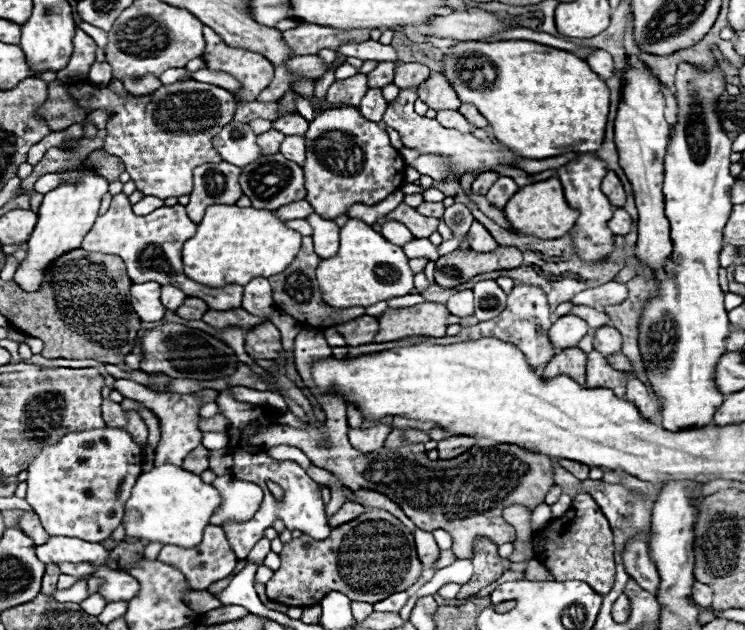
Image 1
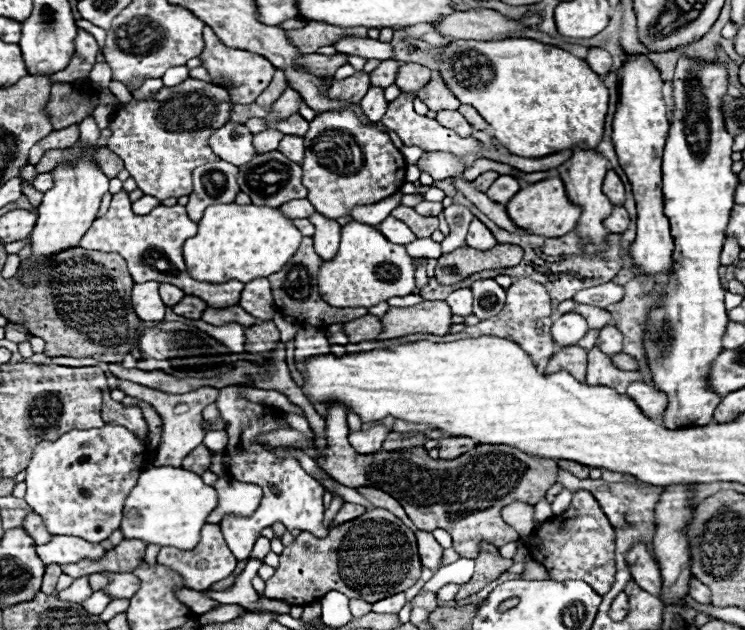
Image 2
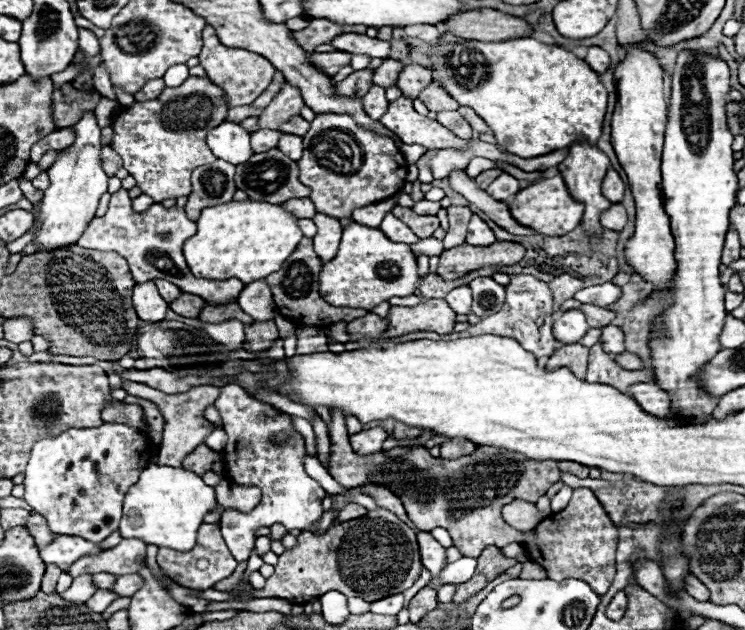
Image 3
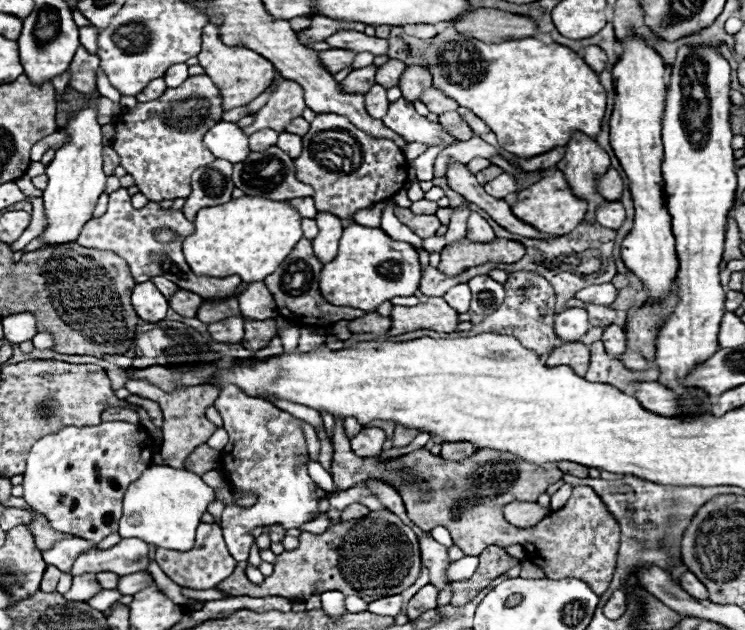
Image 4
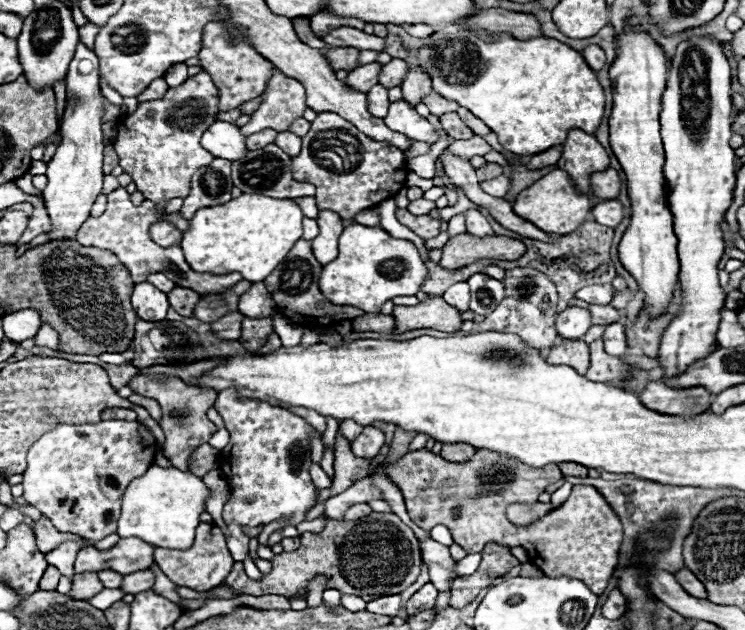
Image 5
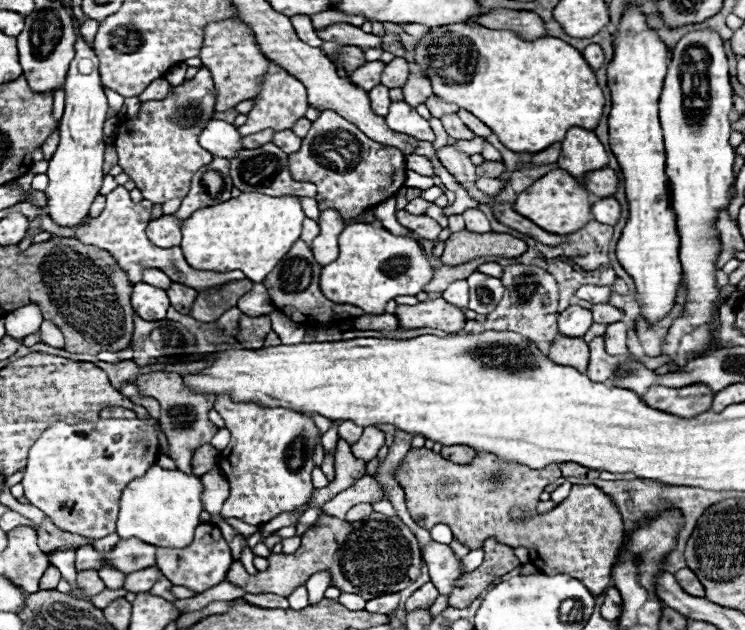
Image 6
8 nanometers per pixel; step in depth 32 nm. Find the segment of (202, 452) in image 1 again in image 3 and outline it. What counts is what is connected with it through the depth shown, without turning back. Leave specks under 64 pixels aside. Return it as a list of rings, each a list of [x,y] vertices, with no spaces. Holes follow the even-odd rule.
[[[200,444],[192,454],[186,456],[184,468],[194,472],[194,474],[198,474],[198,476],[202,476],[202,474],[212,470],[212,464],[218,460],[218,456],[220,456],[218,452],[210,450],[206,444]]]

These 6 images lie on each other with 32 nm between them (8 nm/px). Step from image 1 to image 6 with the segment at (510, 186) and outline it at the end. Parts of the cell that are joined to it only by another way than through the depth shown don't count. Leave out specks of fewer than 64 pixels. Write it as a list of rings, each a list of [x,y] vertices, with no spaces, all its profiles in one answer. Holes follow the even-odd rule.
[[[478,176],[478,178],[476,178],[476,188],[482,190],[484,194],[496,196],[496,194],[502,192],[504,184],[502,184],[498,178],[482,178],[482,176]]]

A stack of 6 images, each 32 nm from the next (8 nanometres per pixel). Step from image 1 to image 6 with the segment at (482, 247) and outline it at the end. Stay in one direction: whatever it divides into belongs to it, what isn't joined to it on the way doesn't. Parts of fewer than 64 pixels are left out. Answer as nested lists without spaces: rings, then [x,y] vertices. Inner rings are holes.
[[[466,208],[462,212],[464,220],[466,220],[466,228],[472,230],[472,232],[478,232],[478,234],[484,234],[484,232],[490,232],[490,222],[488,218],[484,216],[482,210],[478,208]]]

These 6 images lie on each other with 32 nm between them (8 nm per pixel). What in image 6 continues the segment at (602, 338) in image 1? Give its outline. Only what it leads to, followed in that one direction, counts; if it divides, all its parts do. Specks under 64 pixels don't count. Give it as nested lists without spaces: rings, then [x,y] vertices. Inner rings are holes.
[[[614,322],[608,324],[608,330],[604,334],[606,342],[606,352],[612,356],[624,356],[628,352],[626,342],[628,342],[628,324],[624,322]]]

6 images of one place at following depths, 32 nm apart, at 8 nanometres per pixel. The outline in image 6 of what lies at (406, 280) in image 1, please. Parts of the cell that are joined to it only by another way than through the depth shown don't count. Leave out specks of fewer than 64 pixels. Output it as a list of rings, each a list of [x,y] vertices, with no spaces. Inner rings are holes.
[[[348,224],[340,234],[340,256],[322,268],[320,288],[326,298],[338,304],[354,304],[364,312],[384,312],[386,304],[398,296],[416,296],[424,290],[424,286],[432,280],[434,266],[430,264],[430,256],[422,250],[422,246],[410,236],[396,236],[378,224]]]

